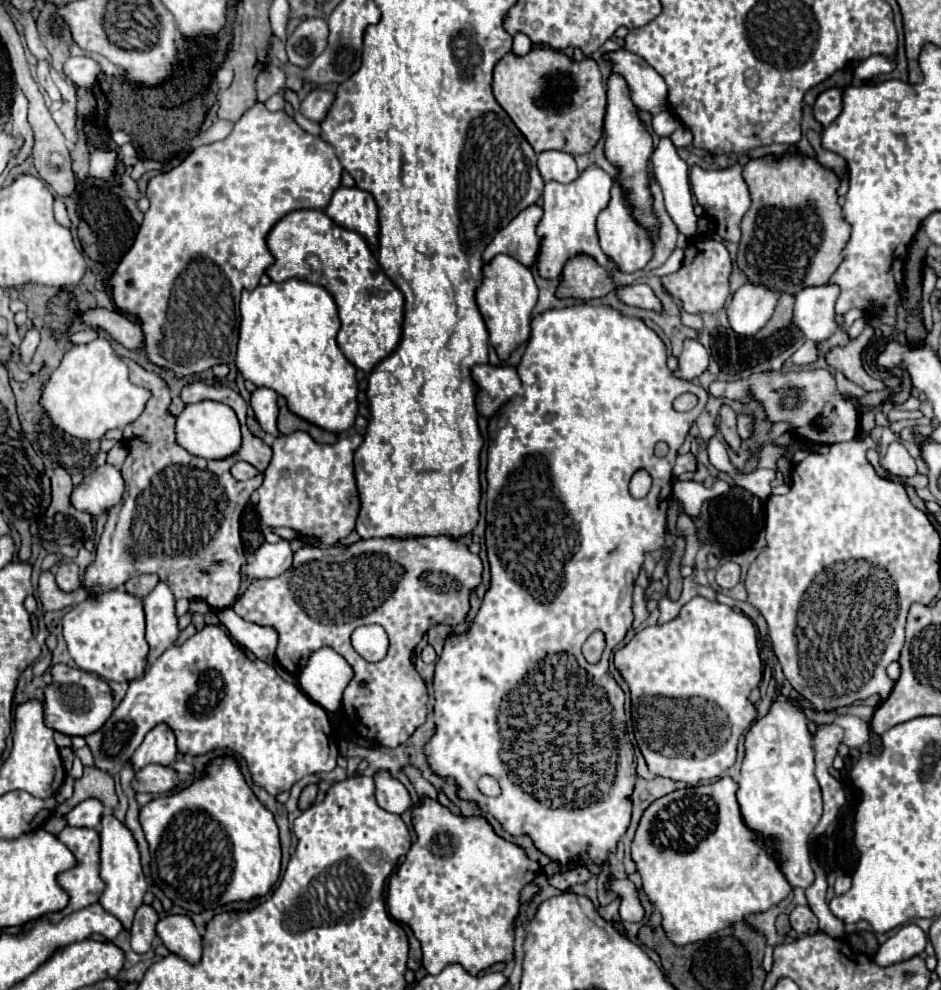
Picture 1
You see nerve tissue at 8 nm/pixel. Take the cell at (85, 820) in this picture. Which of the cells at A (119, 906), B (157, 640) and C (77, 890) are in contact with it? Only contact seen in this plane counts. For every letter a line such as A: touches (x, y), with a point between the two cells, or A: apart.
A: touches (100, 820)
B: apart
C: touches (83, 826)

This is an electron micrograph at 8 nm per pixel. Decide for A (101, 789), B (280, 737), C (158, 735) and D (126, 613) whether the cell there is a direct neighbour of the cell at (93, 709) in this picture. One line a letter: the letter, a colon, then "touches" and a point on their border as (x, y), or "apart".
A: apart
B: touches (102, 726)
C: apart
D: touches (92, 673)

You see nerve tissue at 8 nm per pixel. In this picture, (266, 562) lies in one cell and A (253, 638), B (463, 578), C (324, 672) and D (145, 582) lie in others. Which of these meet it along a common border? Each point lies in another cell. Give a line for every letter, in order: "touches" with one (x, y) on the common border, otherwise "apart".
A: apart
B: touches (277, 575)
C: apart
D: apart

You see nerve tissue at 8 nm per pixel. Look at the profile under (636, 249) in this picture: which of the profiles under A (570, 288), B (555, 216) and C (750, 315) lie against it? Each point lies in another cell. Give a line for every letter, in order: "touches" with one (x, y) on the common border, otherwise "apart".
A: touches (626, 272)
B: touches (597, 231)
C: apart

